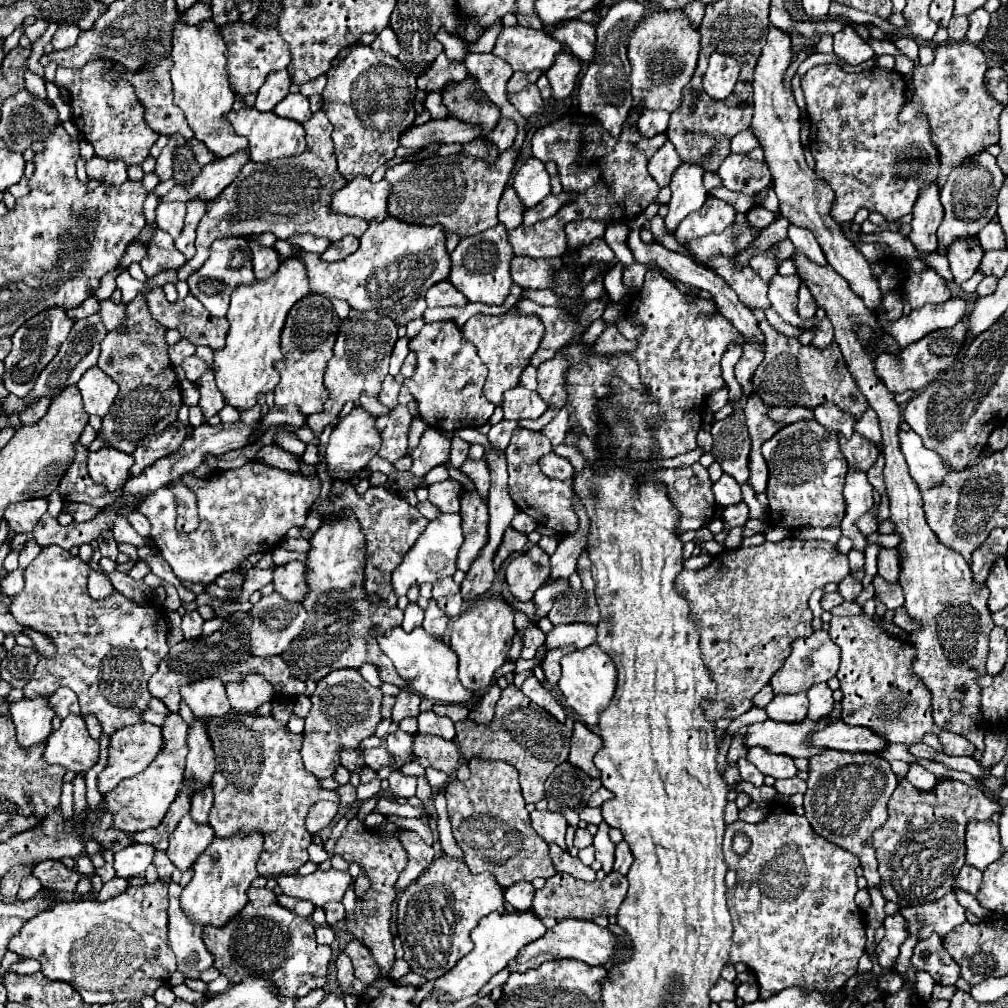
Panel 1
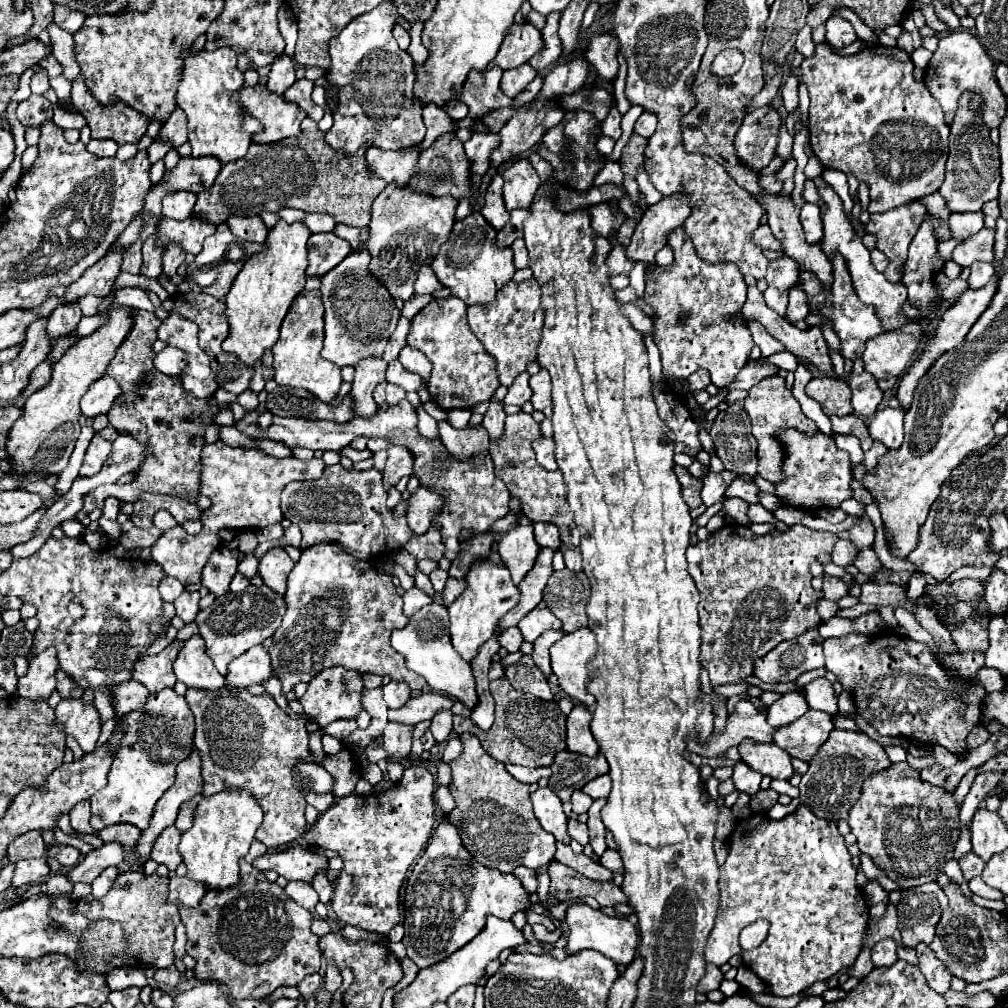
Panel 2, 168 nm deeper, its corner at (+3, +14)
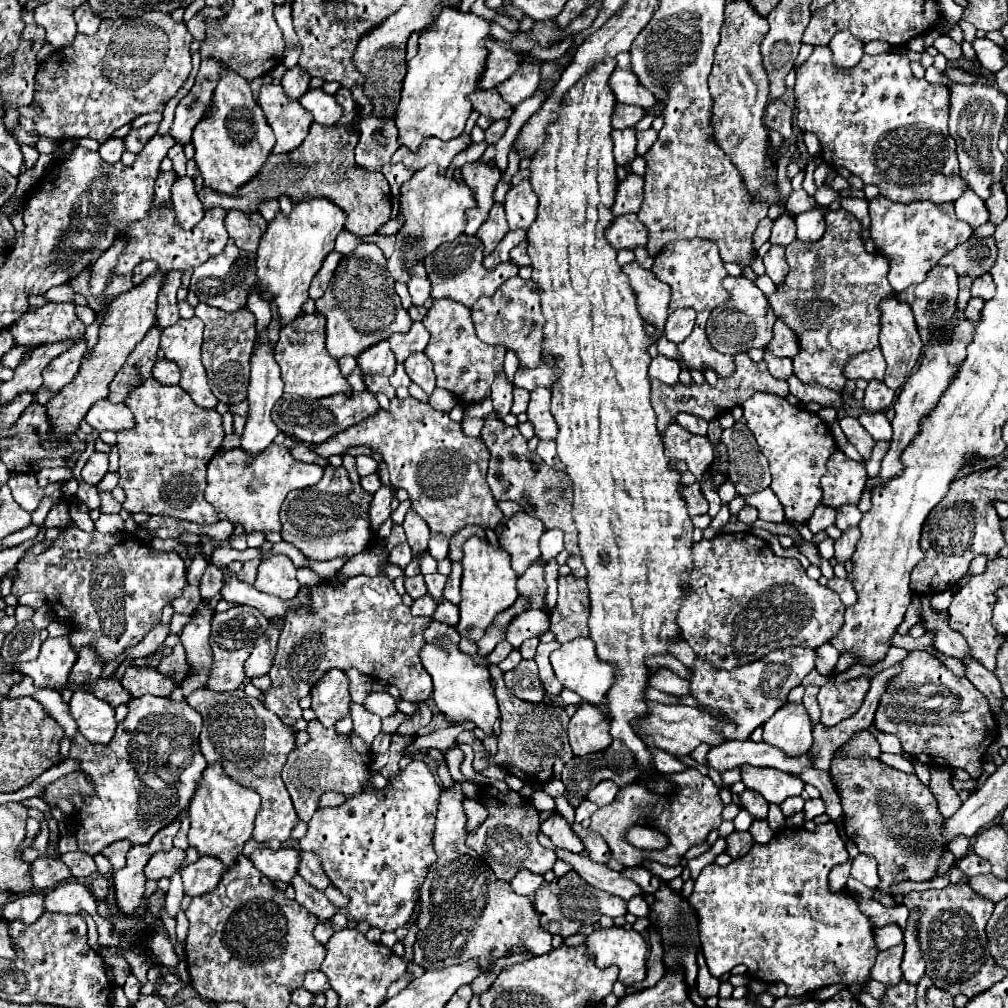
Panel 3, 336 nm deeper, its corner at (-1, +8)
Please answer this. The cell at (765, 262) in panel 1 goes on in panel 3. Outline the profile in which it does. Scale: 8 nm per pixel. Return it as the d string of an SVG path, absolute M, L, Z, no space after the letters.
M782 217L782 219L776 219L774 221L774 227L772 227L772 235L770 235L770 243L772 245L790 245L792 241L796 239L796 225L792 219L788 217Z

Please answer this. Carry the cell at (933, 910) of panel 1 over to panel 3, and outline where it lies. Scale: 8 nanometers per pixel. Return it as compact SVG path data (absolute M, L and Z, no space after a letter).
M910 911L910 917L904 929L902 971L904 971L904 979L910 983L918 983L926 969L926 961L922 959L922 949L918 947L918 935L914 935L914 923L918 923L918 911Z

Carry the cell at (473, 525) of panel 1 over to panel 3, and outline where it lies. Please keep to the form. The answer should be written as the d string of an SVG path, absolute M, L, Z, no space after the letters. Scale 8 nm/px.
M394 397L390 401L390 409L384 411L380 409L374 417L358 423L358 427L350 427L350 431L342 431L342 435L334 435L334 439L326 439L320 445L314 443L310 449L320 455L320 457L330 457L330 455L346 455L346 449L358 447L358 445L368 445L374 451L382 455L382 459L388 463L390 469L390 483L398 489L406 489L412 501L412 509L428 523L430 527L430 553L436 561L448 559L448 549L450 549L450 539L454 533L458 533L466 525L478 525L482 529L496 529L504 513L498 507L498 501L494 495L490 495L490 485L486 483L486 473L488 473L488 459L490 453L486 451L486 445L482 439L476 437L466 437L462 433L460 423L452 421L448 413L432 409L428 403L420 403L414 397L408 399L398 399Z

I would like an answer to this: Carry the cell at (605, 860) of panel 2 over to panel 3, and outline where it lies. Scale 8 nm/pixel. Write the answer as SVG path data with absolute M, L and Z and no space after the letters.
M624 867L620 871L620 875L626 875L628 879L632 879L634 883L638 883L638 887L642 887L642 891L648 895L652 891L658 889L660 885L660 879L656 875L652 875L648 869L644 867Z

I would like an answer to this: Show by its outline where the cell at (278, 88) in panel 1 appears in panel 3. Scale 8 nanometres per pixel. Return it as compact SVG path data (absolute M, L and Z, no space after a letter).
M294 67L294 69L286 71L282 77L284 93L290 99L300 99L308 91L308 81L310 81L310 75L306 71L302 71L300 67Z

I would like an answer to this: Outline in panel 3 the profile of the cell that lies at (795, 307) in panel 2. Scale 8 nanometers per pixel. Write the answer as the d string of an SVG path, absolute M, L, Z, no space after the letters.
M782 319L774 323L774 339L768 343L768 349L776 357L794 357L798 353L798 335L786 327Z

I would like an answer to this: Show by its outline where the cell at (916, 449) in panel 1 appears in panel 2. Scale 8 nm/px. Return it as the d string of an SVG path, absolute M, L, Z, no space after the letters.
M880 409L872 415L870 423L868 423L868 431L872 439L882 441L888 449L898 449L898 445L902 445L902 421L904 421L904 411L900 409Z

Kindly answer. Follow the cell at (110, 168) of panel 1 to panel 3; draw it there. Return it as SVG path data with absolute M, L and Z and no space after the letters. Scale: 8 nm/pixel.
M108 139L106 143L100 145L98 153L100 153L100 157L102 157L106 163L116 163L116 161L120 161L120 157L122 157L122 153L124 153L122 139Z

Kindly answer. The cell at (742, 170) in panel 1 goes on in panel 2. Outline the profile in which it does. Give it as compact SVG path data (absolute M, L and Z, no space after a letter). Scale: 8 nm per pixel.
M774 105L760 107L752 111L742 123L736 135L738 159L750 169L764 169L778 145L778 131L782 125L782 115Z

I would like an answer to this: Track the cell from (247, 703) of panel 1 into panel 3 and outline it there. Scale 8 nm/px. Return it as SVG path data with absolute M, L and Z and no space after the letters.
M270 625L266 629L266 633L256 639L254 649L252 649L250 657L244 663L244 673L246 673L248 679L268 675L268 671L272 667L272 661L274 661L278 637L280 637L280 629L274 627L274 625Z

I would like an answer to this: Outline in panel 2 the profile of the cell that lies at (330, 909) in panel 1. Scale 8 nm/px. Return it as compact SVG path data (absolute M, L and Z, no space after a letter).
M318 873L318 875L314 875L314 879L312 879L312 887L316 889L316 893L320 895L320 901L322 903L330 903L330 897L332 897L332 883L328 881L328 877L326 877L326 873Z

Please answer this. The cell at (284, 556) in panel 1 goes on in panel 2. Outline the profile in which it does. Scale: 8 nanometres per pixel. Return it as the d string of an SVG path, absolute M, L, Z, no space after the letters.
M340 463L324 469L316 481L288 483L282 489L280 509L282 515L300 527L302 549L316 543L336 543L356 559L370 561L376 555L392 553L410 541L414 535L406 525L406 517L394 517L386 507L386 491L382 489L382 473L376 469L368 471L346 471Z

